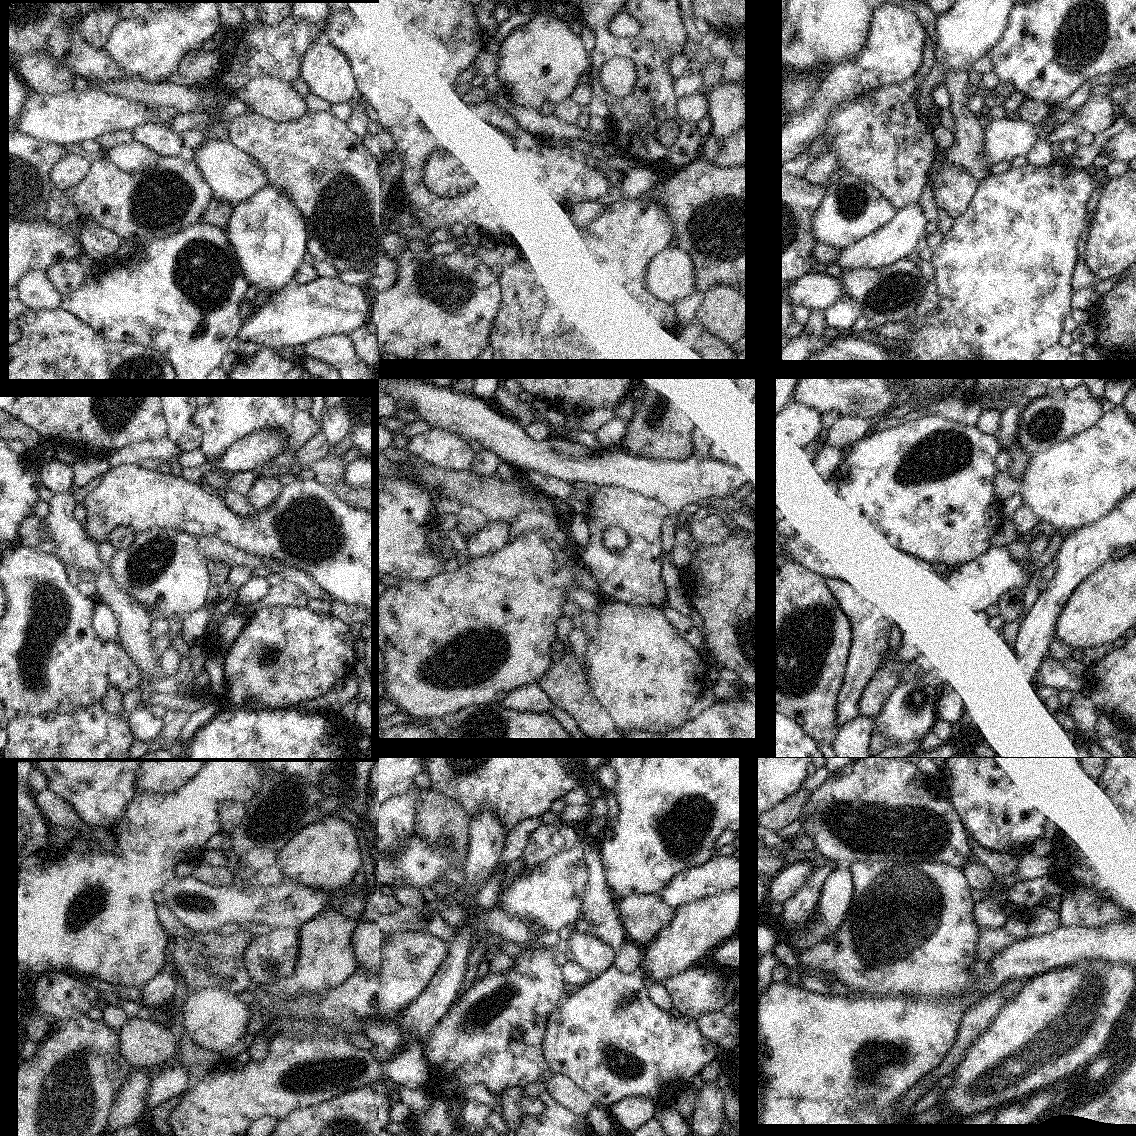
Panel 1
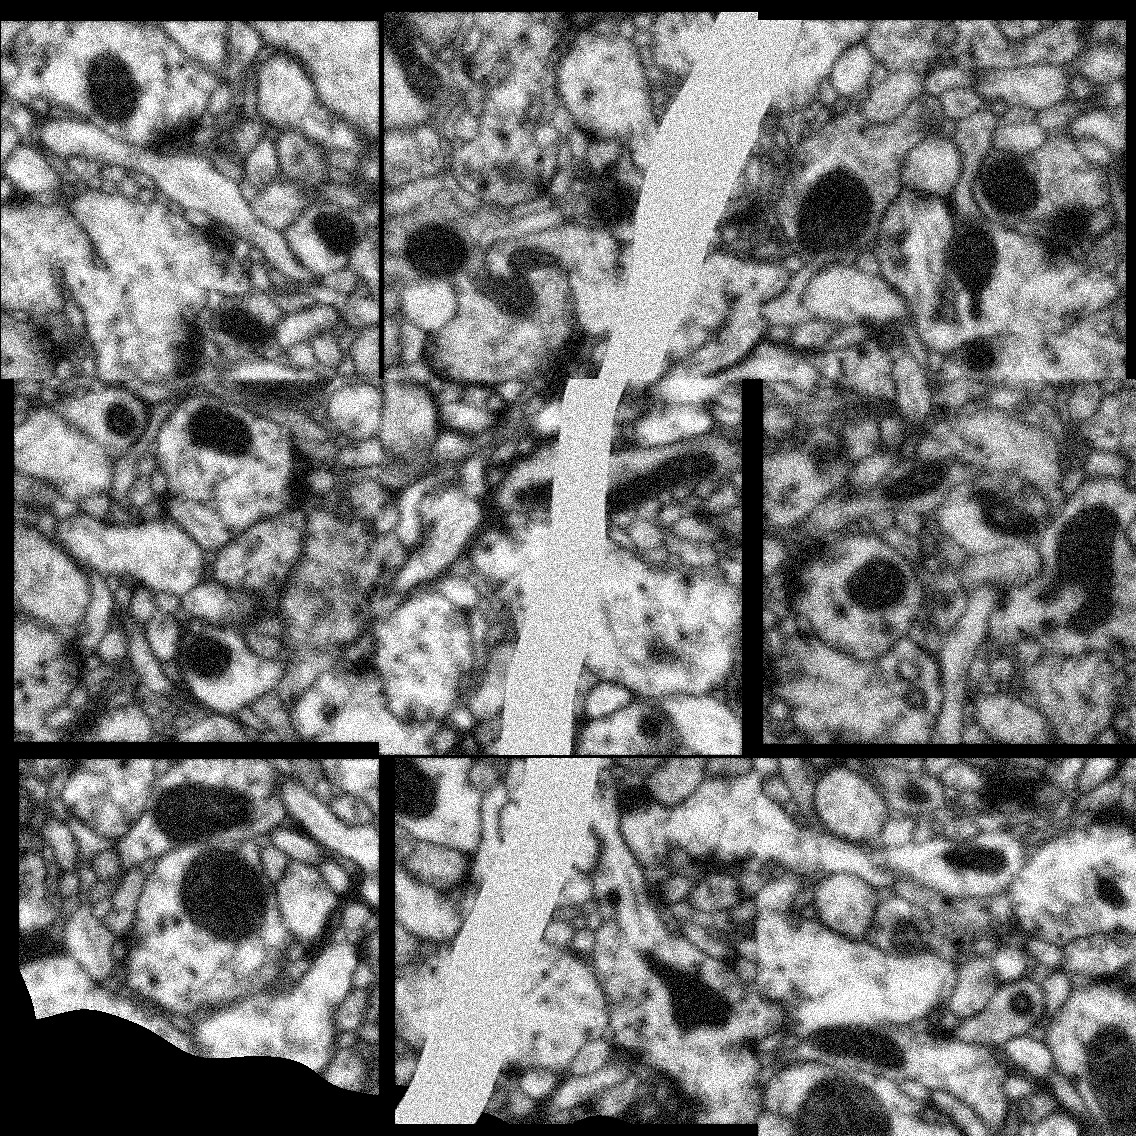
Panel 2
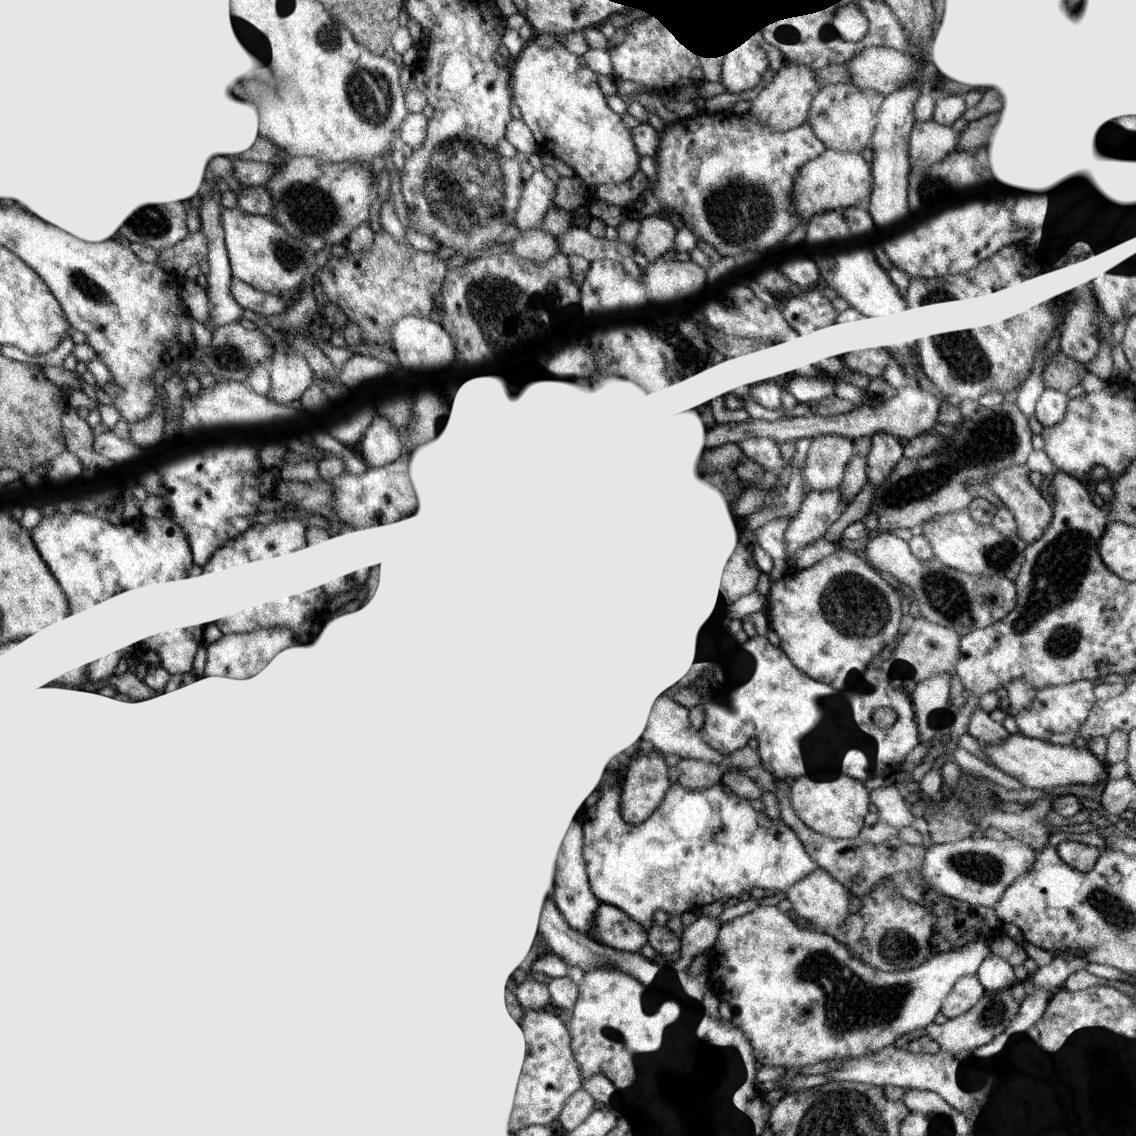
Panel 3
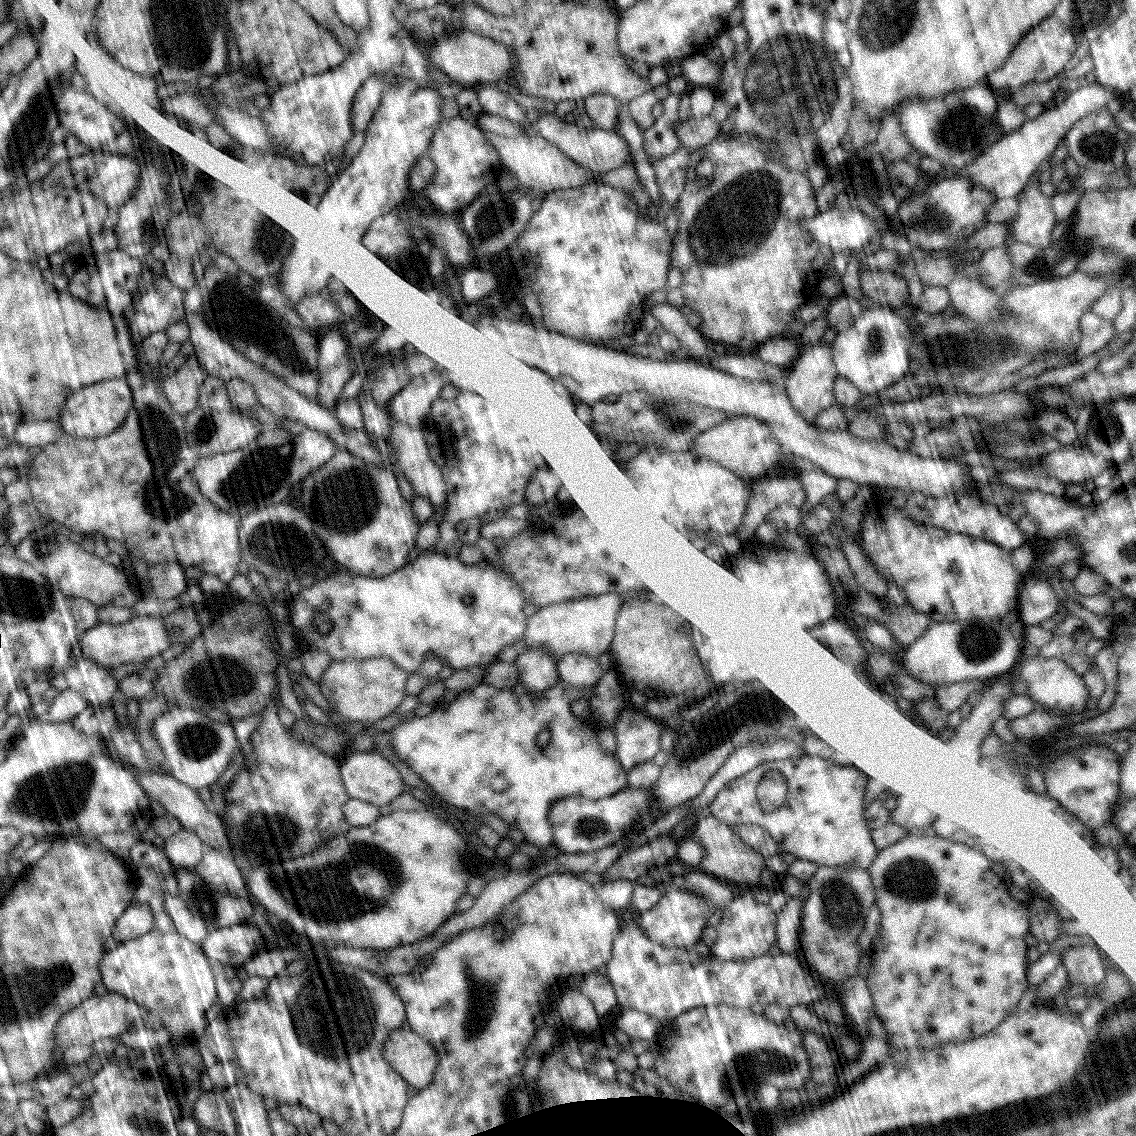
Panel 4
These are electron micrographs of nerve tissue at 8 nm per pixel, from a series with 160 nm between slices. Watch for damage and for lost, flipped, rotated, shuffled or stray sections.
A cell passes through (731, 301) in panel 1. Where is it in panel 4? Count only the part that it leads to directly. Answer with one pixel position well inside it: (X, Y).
(887, 290)

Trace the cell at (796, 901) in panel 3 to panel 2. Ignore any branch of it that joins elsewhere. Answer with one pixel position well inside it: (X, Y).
(843, 903)

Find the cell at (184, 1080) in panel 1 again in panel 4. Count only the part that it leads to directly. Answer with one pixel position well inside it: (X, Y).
(139, 920)

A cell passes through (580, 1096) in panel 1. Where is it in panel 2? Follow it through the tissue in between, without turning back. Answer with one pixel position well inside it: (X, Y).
(592, 1055)

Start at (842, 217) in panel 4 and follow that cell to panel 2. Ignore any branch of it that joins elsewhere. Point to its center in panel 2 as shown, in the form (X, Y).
(428, 304)

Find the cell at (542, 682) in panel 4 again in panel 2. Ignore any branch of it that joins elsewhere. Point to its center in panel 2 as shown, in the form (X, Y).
(677, 776)

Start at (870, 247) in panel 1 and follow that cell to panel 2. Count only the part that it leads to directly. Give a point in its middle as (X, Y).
(191, 180)

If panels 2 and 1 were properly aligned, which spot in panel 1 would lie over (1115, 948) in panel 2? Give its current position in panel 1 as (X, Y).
(59, 994)

